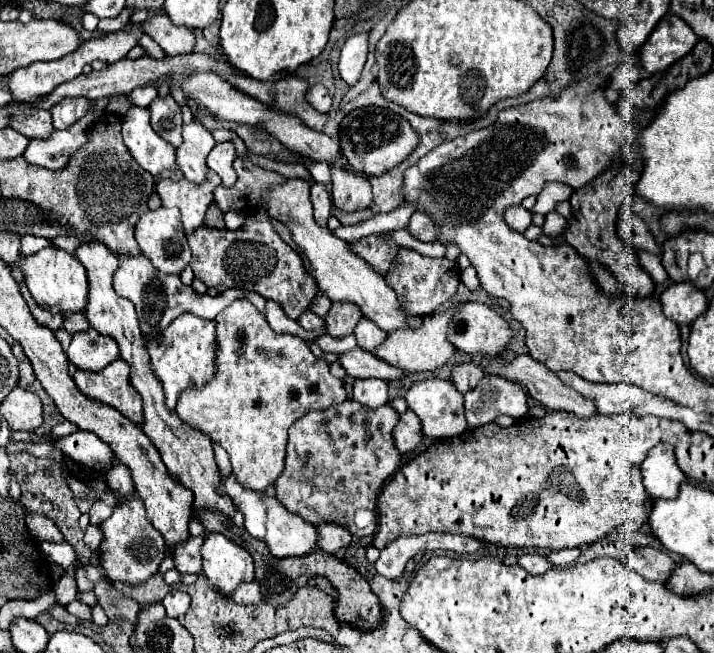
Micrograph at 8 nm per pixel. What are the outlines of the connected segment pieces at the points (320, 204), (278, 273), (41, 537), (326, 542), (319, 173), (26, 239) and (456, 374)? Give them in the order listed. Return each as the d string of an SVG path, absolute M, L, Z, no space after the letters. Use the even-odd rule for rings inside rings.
M320 189L320 201L312 201L314 205L314 219L318 225L326 227L328 217L332 215L332 201L330 201L330 193L326 189Z
M260 213L252 215L238 231L202 227L200 233L188 235L188 243L192 249L190 267L208 289L214 287L222 293L236 287L260 293L262 297L278 301L290 319L300 319L318 295L318 287L306 273L302 257L296 257L296 251L272 229L270 219Z
M30 513L26 517L26 527L30 531L30 535L34 535L38 541L52 541L52 543L64 543L64 537L60 533L60 529L46 517L38 515L38 513Z
M318 525L318 541L322 541L322 549L326 549L326 553L338 555L342 549L350 547L352 539L352 533L338 525Z
M312 163L308 167L310 175L314 177L316 183L322 183L322 185L328 185L330 183L330 167L326 163Z
M22 235L22 255L32 255L38 253L44 247L50 247L52 241L46 237L36 237L36 235Z
M464 361L458 367L452 369L452 383L460 393L468 393L476 387L476 383L482 379L484 371L474 361Z

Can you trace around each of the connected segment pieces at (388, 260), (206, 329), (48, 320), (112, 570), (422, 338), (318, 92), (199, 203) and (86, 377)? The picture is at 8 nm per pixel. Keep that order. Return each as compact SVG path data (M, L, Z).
M374 235L372 237L366 237L362 241L352 243L350 249L354 253L358 253L360 257L364 257L380 273L384 273L384 269L392 265L392 257L398 251L398 247L384 243L382 237L374 237Z
M192 313L180 315L174 323L170 323L160 337L144 337L146 351L150 353L150 369L158 377L164 389L166 407L170 411L176 409L178 397L184 389L204 387L216 373L218 361L218 343L216 343L216 323L196 317Z
M20 283L20 291L22 291L22 295L24 295L24 299L26 299L26 303L28 303L28 307L30 307L30 311L32 311L32 315L34 315L34 319L36 319L38 325L48 327L48 329L52 329L52 331L58 331L58 329L62 327L62 323L64 323L62 313L50 313L50 311L46 311L46 309L38 307L38 305L34 303L34 299L30 297L26 285L22 285L22 283Z
M138 493L120 499L120 503L114 507L114 513L100 527L104 531L104 541L100 545L100 565L106 569L106 577L110 581L138 585L158 571L166 557L166 543L148 523L144 501L138 497Z
M446 309L442 313L434 313L430 317L424 317L424 325L416 331L408 329L396 329L388 333L386 343L378 347L376 357L390 363L392 367L398 367L406 373L420 373L420 371L436 371L438 367L444 367L450 361L456 361L456 349L446 341L446 325L450 321L452 309Z
M316 83L316 85L308 87L308 91L306 91L306 101L308 101L314 109L318 109L320 113L328 113L330 107L332 107L332 99L330 99L330 95L328 95L328 89L326 89L322 83Z
M210 171L208 179L200 185L190 183L186 179L180 179L180 181L160 179L156 183L156 191L164 207L180 209L184 231L194 233L198 227L204 225L206 211L214 201L214 189L220 185L222 185L220 177L214 171Z
M118 359L102 371L76 371L74 381L86 397L118 409L136 425L144 421L142 397L130 381L130 365L126 365L126 361Z

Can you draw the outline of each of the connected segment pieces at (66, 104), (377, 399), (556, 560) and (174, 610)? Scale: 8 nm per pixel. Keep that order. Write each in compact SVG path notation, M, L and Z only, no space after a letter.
M66 97L66 101L60 101L50 113L54 119L54 129L68 129L78 121L82 115L88 113L92 107L92 99L88 97Z
M362 379L354 381L354 401L378 409L388 403L388 383L382 379Z
M562 549L562 551L552 551L548 555L548 561L554 565L554 567L566 567L570 563L576 561L576 557L580 555L582 551L580 549Z
M172 589L172 591L164 597L162 605L166 607L166 615L168 615L168 617L182 619L184 613L190 609L190 595L184 593L184 591L180 591L180 589Z

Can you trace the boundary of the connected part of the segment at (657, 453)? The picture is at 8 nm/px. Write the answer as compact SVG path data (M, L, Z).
M656 445L654 449L650 449L640 469L644 487L652 501L676 499L680 485L686 481L684 473L676 465L674 451L670 449L670 445Z

